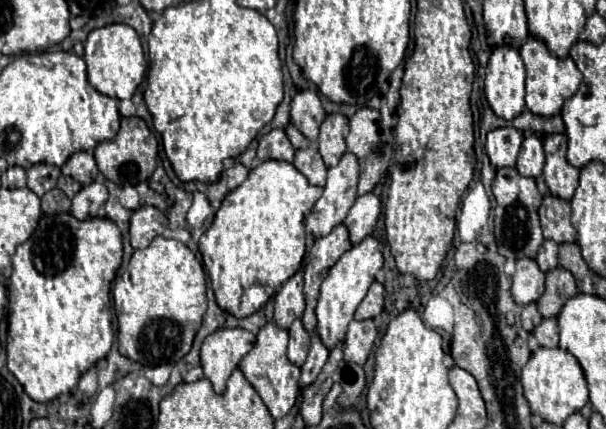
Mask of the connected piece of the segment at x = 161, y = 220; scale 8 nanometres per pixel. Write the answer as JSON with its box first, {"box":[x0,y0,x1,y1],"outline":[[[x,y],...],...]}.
{"box":[129,206,167,248],"outline":[[[141,206],[133,212],[129,220],[129,236],[131,236],[131,246],[137,248],[147,248],[149,242],[155,236],[161,236],[167,228],[167,218],[163,212],[159,212],[153,206]]]}

